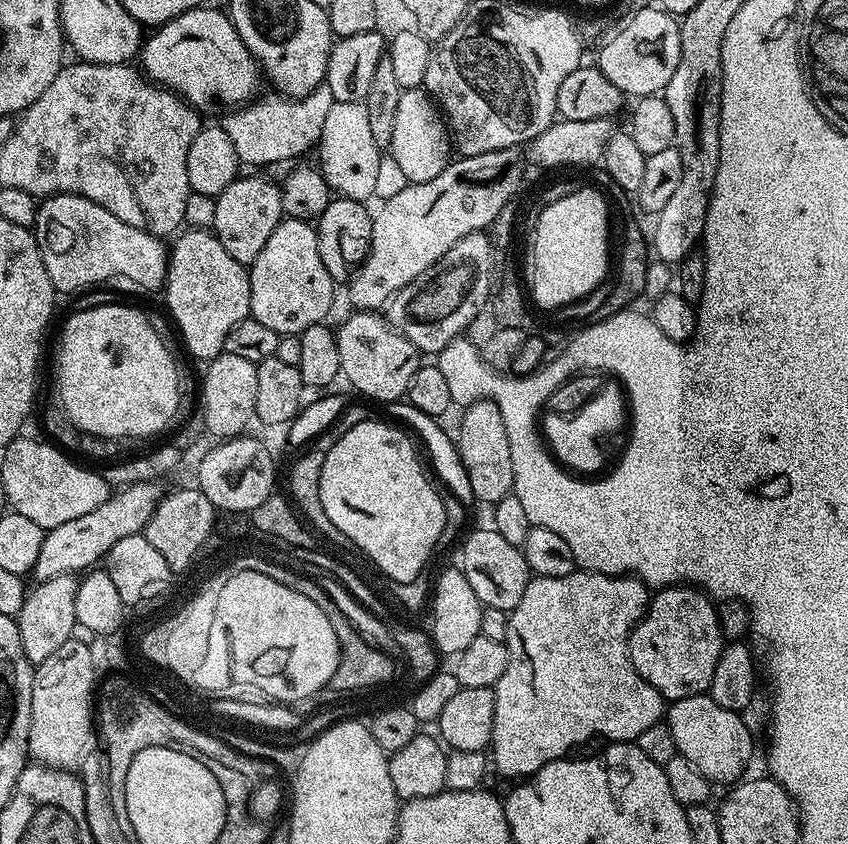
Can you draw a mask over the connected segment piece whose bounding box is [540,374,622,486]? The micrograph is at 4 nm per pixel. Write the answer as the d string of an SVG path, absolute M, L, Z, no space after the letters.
M602 374L602 382L596 390L592 390L592 396L588 394L584 404L570 410L570 412L552 412L552 418L544 422L544 428L540 434L544 436L546 444L540 448L544 452L544 460L551 464L553 469L565 479L572 479L574 482L580 482L590 486L592 478L602 478L606 474L604 466L604 456L612 448L612 442L622 442L614 436L614 430L618 430L620 420L622 420L622 406L620 398L616 394L616 388L610 386L610 374Z

